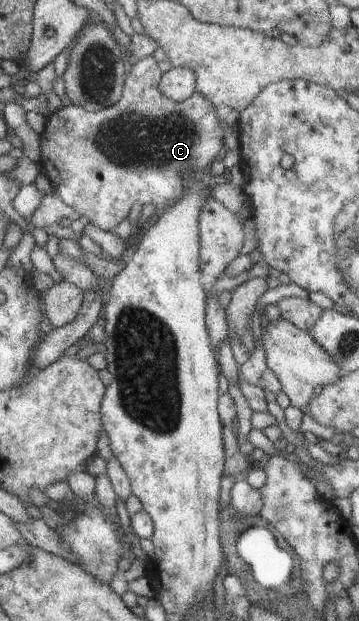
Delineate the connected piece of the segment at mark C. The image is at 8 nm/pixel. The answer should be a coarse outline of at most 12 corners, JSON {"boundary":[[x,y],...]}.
{"boundary":[[153,55],[118,103],[51,113],[42,171],[114,231],[223,156],[222,111],[164,97]]}

